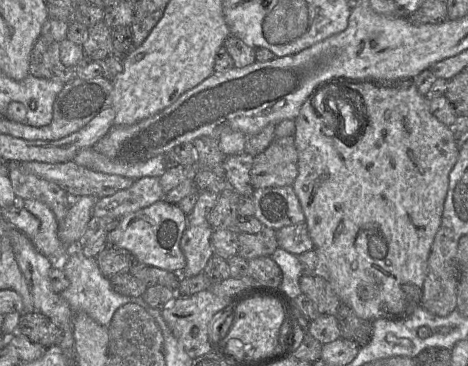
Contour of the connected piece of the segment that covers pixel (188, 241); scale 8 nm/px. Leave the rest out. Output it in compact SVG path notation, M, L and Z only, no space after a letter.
M208 222L187 226L180 242L186 259L186 265L180 273L181 277L192 277L204 271L208 260L214 254L211 245L213 230Z

